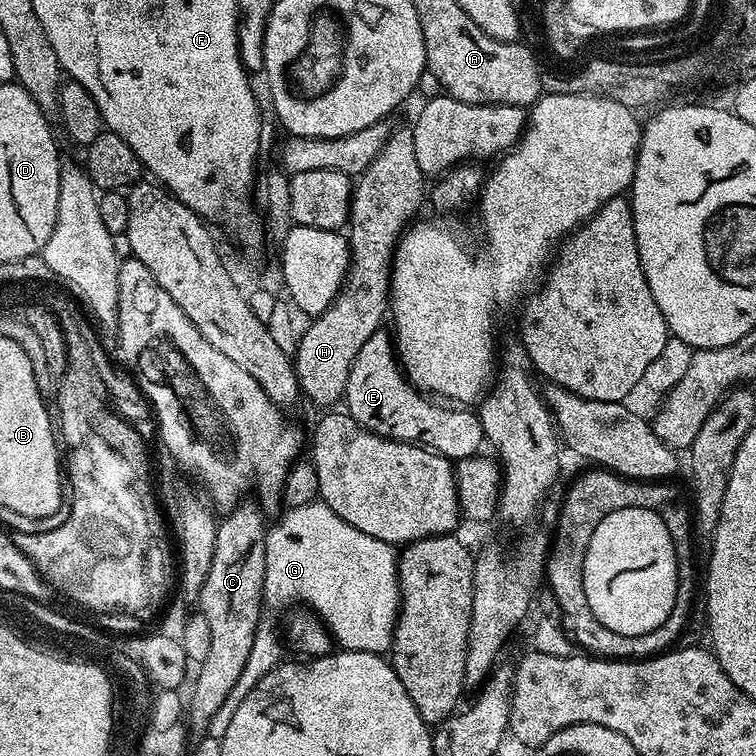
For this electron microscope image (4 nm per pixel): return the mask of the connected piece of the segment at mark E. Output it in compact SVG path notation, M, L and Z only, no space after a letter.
M381 330L370 334L370 338L366 338L366 343L362 345L362 350L358 350L354 366L350 366L350 378L346 382L343 399L348 415L353 416L366 430L384 436L387 440L419 444L433 452L439 452L453 462L477 455L483 449L480 447L485 447L486 444L479 415L464 406L449 406L447 403L437 402L431 395L413 386L404 375L404 369L400 367L393 337L389 333L387 336L386 332Z

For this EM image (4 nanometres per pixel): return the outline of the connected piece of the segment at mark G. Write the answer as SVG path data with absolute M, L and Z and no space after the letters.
M322 502L298 506L297 508L288 508L285 516L275 525L269 527L268 537L266 538L266 574L264 575L264 603L270 609L272 608L288 608L291 604L296 604L301 600L305 609L311 610L319 619L323 620L333 641L341 649L350 652L375 652L384 654L391 649L392 635L396 629L396 622L400 614L400 570L398 567L398 552L395 547L386 542L382 542L378 538L370 538L370 534L362 534L362 530L358 530L354 526L350 526L350 522L346 522L342 518L338 518L338 514L334 514L334 510L330 510L330 506L326 506Z

